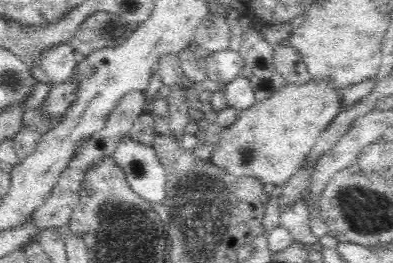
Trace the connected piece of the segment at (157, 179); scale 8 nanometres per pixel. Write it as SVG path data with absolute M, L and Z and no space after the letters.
M123 134L112 154L127 173L129 185L139 196L160 204L167 198L168 175L157 149Z

